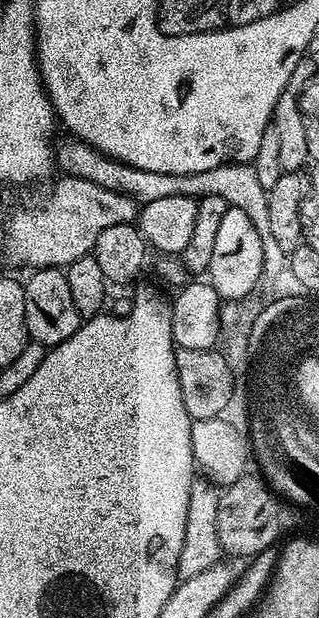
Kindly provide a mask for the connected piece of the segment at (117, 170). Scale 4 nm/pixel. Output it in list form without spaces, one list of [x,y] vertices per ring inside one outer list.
[[[67,137],[66,147],[60,150],[60,170],[67,178],[79,178],[80,180],[92,180],[92,184],[100,184],[100,188],[112,188],[124,196],[134,199],[135,203],[145,204],[152,200],[160,200],[167,196],[188,196],[189,198],[203,198],[204,196],[220,196],[226,201],[227,207],[240,208],[256,224],[256,232],[260,232],[262,247],[274,252],[274,246],[278,242],[272,232],[272,216],[268,216],[268,196],[260,180],[256,176],[253,165],[249,162],[221,162],[216,168],[208,168],[208,172],[192,172],[191,174],[177,174],[176,172],[144,172],[144,168],[132,168],[120,160],[110,158],[82,142],[78,138]]]

